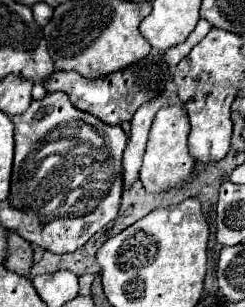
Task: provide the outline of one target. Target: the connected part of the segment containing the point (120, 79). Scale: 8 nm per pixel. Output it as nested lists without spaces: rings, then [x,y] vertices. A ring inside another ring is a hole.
[[[153,50],[151,56],[125,68],[125,70],[113,72],[113,74],[109,74],[105,78],[97,78],[97,80],[85,80],[77,72],[53,72],[43,82],[43,86],[47,92],[65,92],[69,96],[69,100],[73,102],[73,106],[97,116],[105,124],[121,124],[123,120],[131,120],[135,108],[139,108],[145,100],[151,100],[151,96],[157,96],[171,80],[169,68],[161,62],[159,52]]]

